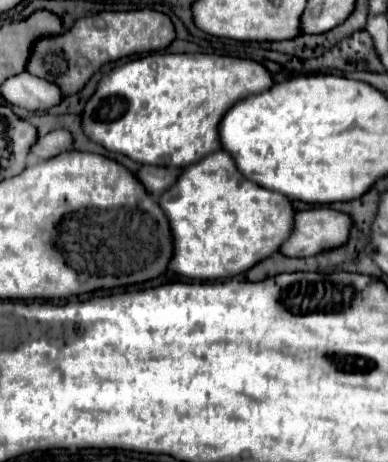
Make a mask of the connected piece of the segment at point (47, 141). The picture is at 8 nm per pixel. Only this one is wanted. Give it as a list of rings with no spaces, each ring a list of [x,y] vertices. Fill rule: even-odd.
[[[54,130],[38,138],[38,142],[32,146],[32,154],[36,156],[36,160],[50,160],[52,156],[72,150],[72,144],[74,138],[68,130]]]

